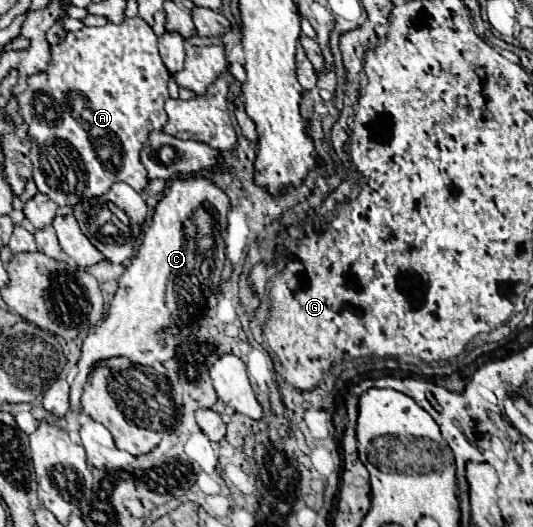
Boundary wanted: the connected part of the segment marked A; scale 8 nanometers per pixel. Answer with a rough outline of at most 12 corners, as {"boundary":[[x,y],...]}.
{"boundary":[[140,17],[82,27],[28,77],[32,179],[62,205],[116,181],[166,123]]}

